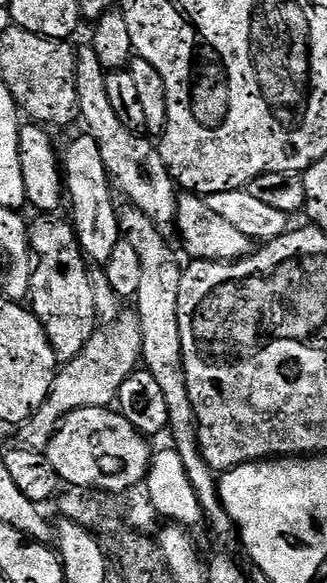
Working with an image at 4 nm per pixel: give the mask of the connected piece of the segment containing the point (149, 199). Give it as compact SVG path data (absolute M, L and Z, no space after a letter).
M84 47L77 52L78 59L78 107L79 120L84 121L87 136L98 143L98 151L102 151L102 163L106 163L106 171L114 182L115 188L125 193L127 200L138 211L145 213L149 219L161 227L171 226L176 219L176 203L178 186L173 181L166 163L162 159L159 148L147 136L130 131L118 120L112 108L109 93L106 91L108 73L98 55L92 48Z

